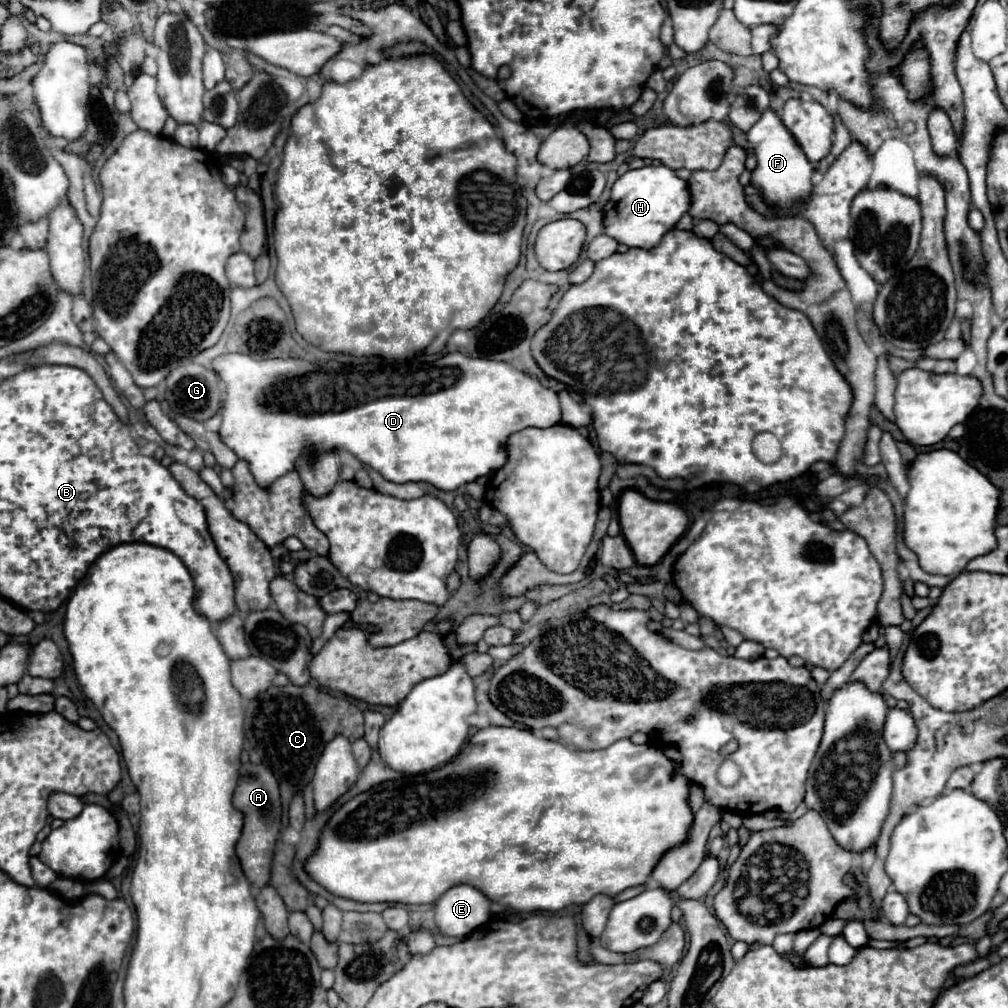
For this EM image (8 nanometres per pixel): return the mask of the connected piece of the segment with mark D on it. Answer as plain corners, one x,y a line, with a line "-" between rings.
227,353
221,355
213,361
213,369
217,371
217,375
221,377
221,381
225,383
225,399
223,399
223,409
221,409
221,427
219,427
219,435
221,441
239,457
245,459
249,463
249,471
253,471
253,477
257,479
257,483
261,483
261,487
269,487
269,483
277,481
281,475
287,475
289,471
295,469
297,459
303,457
303,453
311,455
311,461
321,453
321,451
335,451
335,449
343,449
347,453
351,453
353,457
357,457
363,465
379,471
387,481
393,483
409,483
409,481
425,481
431,483
439,489
445,491
453,491
465,483
475,481
481,475
487,475
489,471
495,471
499,467
505,465
505,445
509,435
513,435
515,431
521,431
525,427
551,427
561,423
561,409
559,409
559,397
555,391
543,387
537,379
525,375
523,371
503,363
503,361
489,361
489,359
473,359
467,357
463,353
447,353
443,357
439,357
437,361
431,363
399,363
399,361
383,361
379,357
371,357
361,361
359,365
343,365
339,361
327,361
323,365
311,365
303,359
265,359
265,361
257,361
249,355
243,353

